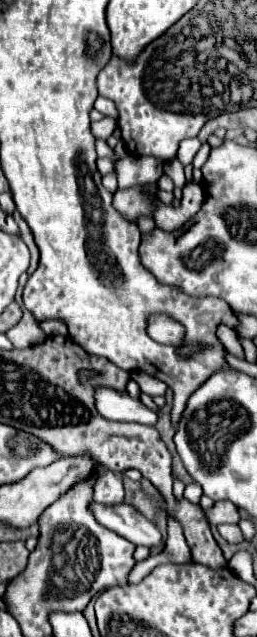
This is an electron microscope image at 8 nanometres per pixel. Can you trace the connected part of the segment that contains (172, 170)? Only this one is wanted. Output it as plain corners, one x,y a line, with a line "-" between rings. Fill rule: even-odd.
175,158
175,160
171,160
171,162
167,162
165,166
163,166
163,172
169,176
169,178
173,178
173,182
175,182
175,186
177,188
183,188
185,186
185,176
183,176
183,164

